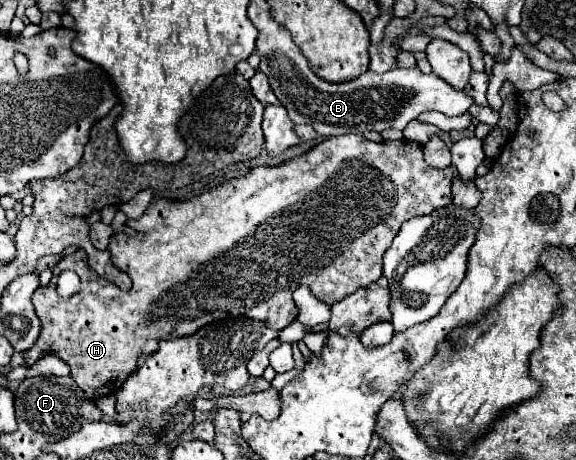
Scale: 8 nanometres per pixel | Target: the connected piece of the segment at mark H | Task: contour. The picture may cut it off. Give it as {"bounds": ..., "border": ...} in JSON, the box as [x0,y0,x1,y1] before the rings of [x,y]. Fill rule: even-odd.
{"bounds":[24,135,458,399],"border":[[[342,135],[342,137],[328,137],[324,139],[322,143],[318,143],[316,147],[304,151],[302,155],[294,157],[294,159],[288,159],[280,165],[258,165],[254,169],[250,169],[244,177],[236,177],[232,181],[226,181],[210,191],[204,191],[202,195],[190,199],[190,201],[176,201],[176,199],[154,199],[148,209],[144,211],[144,217],[140,219],[130,219],[130,227],[138,231],[136,237],[130,237],[126,235],[124,231],[122,233],[114,233],[110,237],[110,245],[108,245],[108,251],[116,263],[116,267],[120,267],[122,271],[126,271],[130,277],[132,277],[132,289],[130,291],[120,291],[114,283],[98,277],[98,273],[94,269],[90,269],[88,265],[88,255],[86,251],[78,249],[70,255],[64,255],[62,261],[54,267],[52,271],[52,281],[48,283],[48,287],[44,289],[38,289],[34,295],[32,295],[32,303],[36,307],[36,315],[40,317],[42,321],[42,333],[40,333],[40,339],[36,341],[36,345],[24,353],[24,363],[26,365],[34,365],[38,359],[40,359],[40,353],[42,351],[52,351],[56,353],[58,357],[62,357],[68,365],[70,365],[70,373],[74,377],[74,381],[78,383],[80,389],[86,391],[86,395],[90,399],[98,399],[102,395],[110,395],[110,393],[116,393],[122,383],[126,381],[126,377],[136,371],[136,363],[138,363],[138,357],[140,355],[152,355],[154,349],[158,349],[158,339],[160,337],[184,337],[184,335],[192,335],[196,333],[202,325],[206,323],[212,323],[216,319],[222,319],[226,315],[232,315],[232,317],[252,317],[252,319],[260,319],[260,321],[266,321],[270,329],[284,329],[286,325],[290,325],[296,315],[298,315],[298,309],[296,309],[296,303],[292,299],[292,293],[298,289],[298,285],[302,283],[302,277],[306,275],[306,285],[308,289],[320,299],[320,301],[326,301],[326,303],[336,303],[340,301],[342,297],[346,297],[348,293],[354,293],[356,289],[360,287],[366,287],[374,281],[378,281],[378,277],[382,275],[382,257],[386,253],[386,249],[392,245],[392,239],[394,235],[400,231],[402,223],[408,221],[410,217],[422,217],[426,213],[434,213],[438,209],[442,209],[444,205],[450,205],[452,203],[452,183],[454,179],[458,177],[458,171],[454,165],[448,165],[444,169],[434,169],[434,167],[428,167],[422,159],[422,151],[420,151],[420,143],[414,143],[414,141],[406,141],[406,139],[400,139],[400,141],[380,141],[380,143],[374,143],[374,141],[368,141],[364,139],[362,135]],[[64,269],[72,269],[80,275],[80,281],[82,281],[82,287],[80,291],[62,301],[58,295],[56,295],[56,279],[58,275],[64,271]]]}

